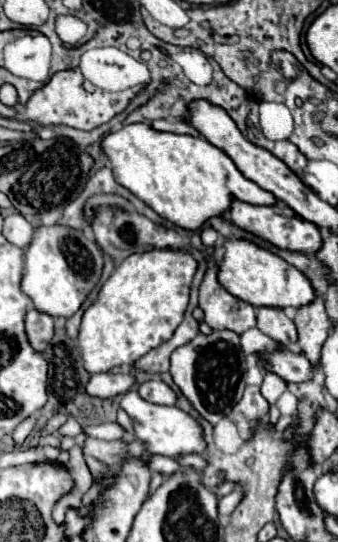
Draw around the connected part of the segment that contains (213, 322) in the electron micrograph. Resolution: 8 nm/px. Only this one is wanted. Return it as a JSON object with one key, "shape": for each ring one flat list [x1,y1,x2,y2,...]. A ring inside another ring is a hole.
{"shape":[[208,266,206,276,200,286,200,308,204,310,204,322,212,330,232,330,236,334,246,332,248,328,256,326,256,308,240,298,234,298,220,282,218,282,218,266]]}

